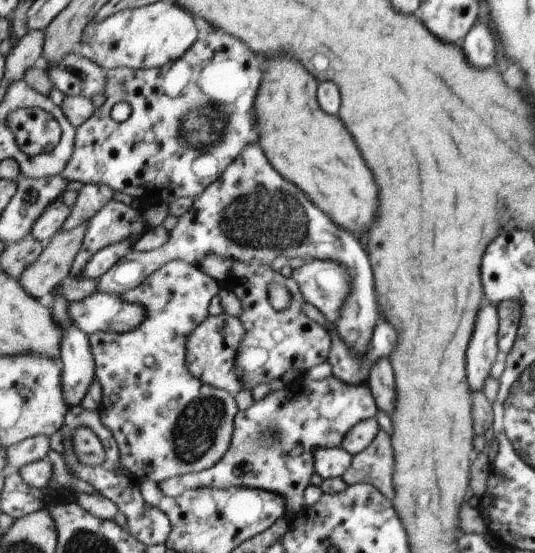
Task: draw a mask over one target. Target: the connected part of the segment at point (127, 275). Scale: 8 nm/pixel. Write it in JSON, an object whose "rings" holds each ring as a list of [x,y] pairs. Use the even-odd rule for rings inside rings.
{"rings":[[[259,144],[247,145],[243,155],[233,161],[221,179],[195,198],[191,211],[181,215],[170,232],[167,245],[147,252],[133,250],[117,261],[97,280],[98,291],[122,295],[139,287],[171,261],[187,261],[199,267],[199,261],[207,255],[219,255],[255,267],[270,265],[279,255],[307,261],[331,261],[347,268],[352,279],[351,291],[338,319],[338,335],[361,358],[368,353],[381,313],[375,299],[373,269],[367,251],[353,231],[341,229],[300,187],[283,177]]]}

